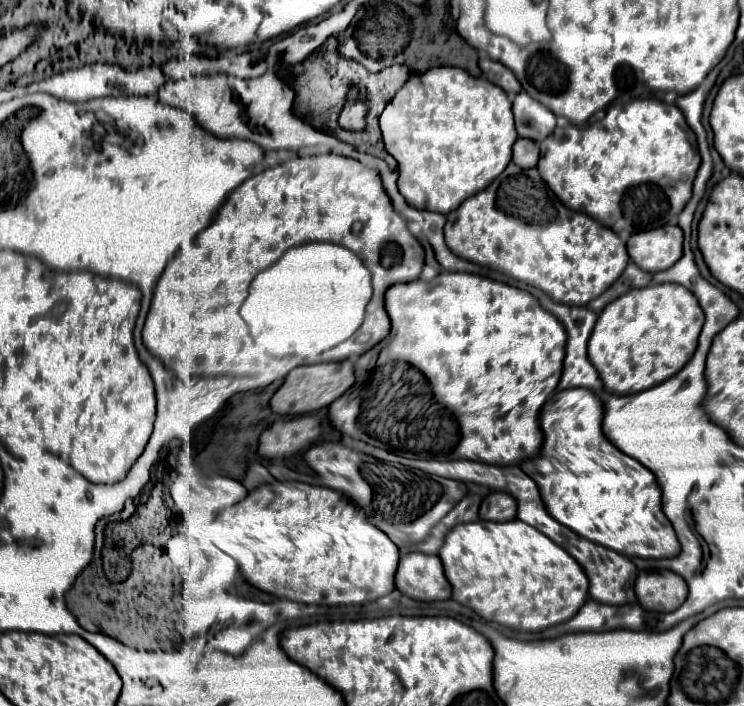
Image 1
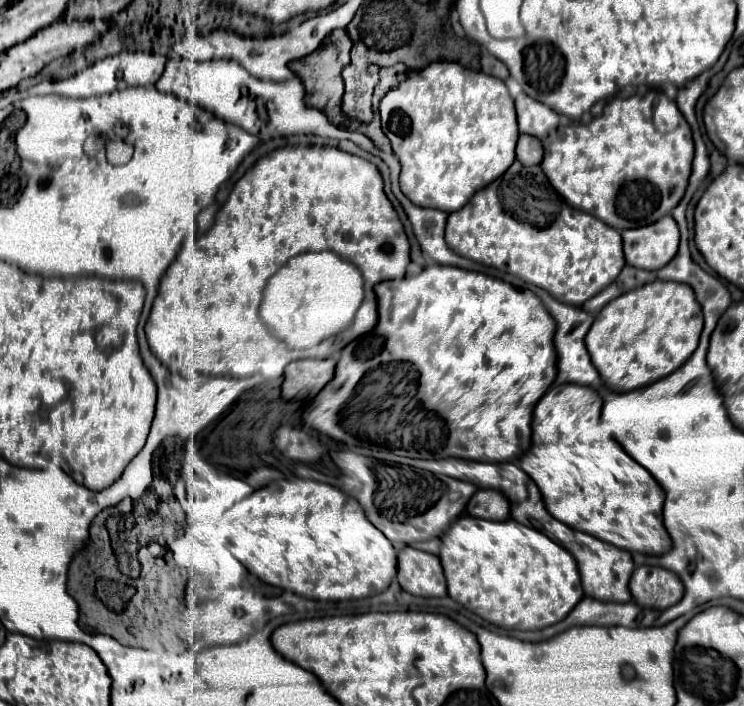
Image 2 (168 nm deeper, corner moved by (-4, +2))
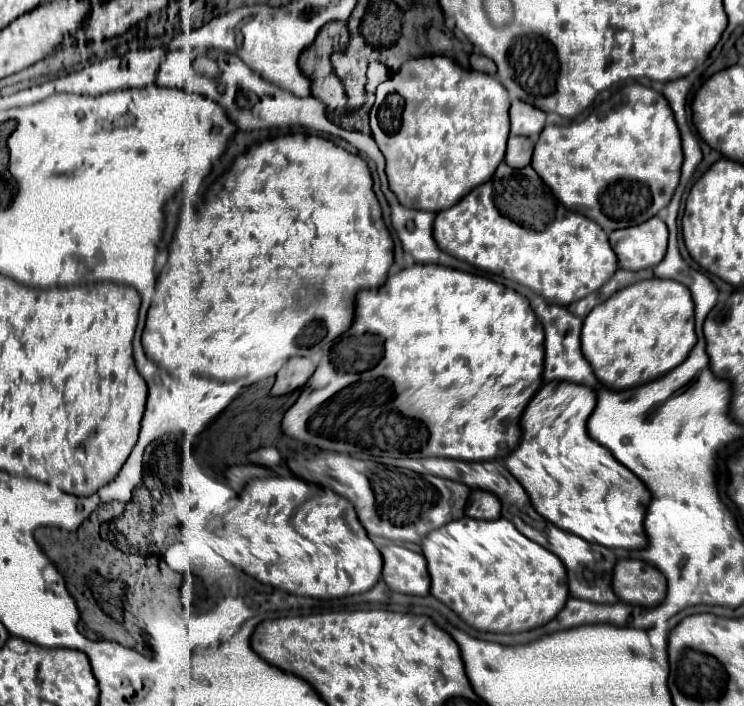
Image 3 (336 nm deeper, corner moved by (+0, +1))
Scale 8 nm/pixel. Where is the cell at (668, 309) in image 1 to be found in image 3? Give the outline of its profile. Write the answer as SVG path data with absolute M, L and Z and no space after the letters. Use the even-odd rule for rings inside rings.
M647 279L613 293L585 317L581 329L581 351L591 363L597 379L611 389L631 389L669 373L687 359L695 343L697 337L691 293L685 285L673 279Z

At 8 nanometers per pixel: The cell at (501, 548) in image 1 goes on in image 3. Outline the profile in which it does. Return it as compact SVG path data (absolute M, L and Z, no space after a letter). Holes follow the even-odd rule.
M471 517L451 521L429 533L421 549L431 575L431 595L453 609L465 623L481 631L517 633L541 627L549 623L569 599L567 573L561 559L521 535L515 525L503 517L497 521L479 521Z

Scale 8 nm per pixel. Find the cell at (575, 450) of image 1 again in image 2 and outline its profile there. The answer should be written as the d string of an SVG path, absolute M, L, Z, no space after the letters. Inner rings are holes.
M565 384L559 394L549 390L533 410L533 444L529 452L523 454L519 466L539 486L545 508L553 518L569 524L573 530L591 534L627 552L665 554L673 548L673 544L663 526L663 488L641 464L631 460L631 456L613 438L601 432L601 404L601 396L591 386Z

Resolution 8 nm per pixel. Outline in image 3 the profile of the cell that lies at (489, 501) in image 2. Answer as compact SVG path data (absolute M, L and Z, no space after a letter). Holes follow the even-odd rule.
M473 489L465 507L465 515L473 519L497 519L501 517L501 503L493 493L485 493L483 489Z

